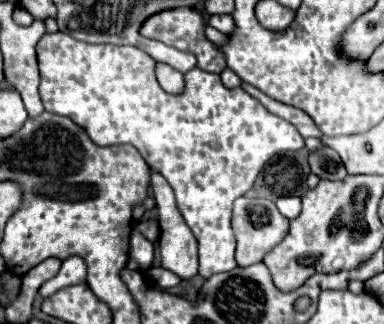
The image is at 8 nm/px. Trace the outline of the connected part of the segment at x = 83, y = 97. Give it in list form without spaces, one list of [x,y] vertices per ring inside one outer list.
[[[64,32],[44,34],[36,46],[40,72],[39,94],[48,112],[68,116],[80,124],[90,140],[98,146],[132,144],[150,168],[158,170],[176,194],[176,206],[198,240],[202,278],[210,278],[218,272],[234,270],[236,238],[230,226],[232,202],[244,196],[264,164],[280,154],[294,152],[304,146],[304,138],[298,130],[278,116],[266,112],[266,108],[246,94],[242,88],[226,88],[218,74],[208,74],[198,67],[184,74],[185,91],[178,96],[168,94],[160,88],[154,76],[154,60],[136,46],[114,46],[114,44],[88,44],[78,42]]]

